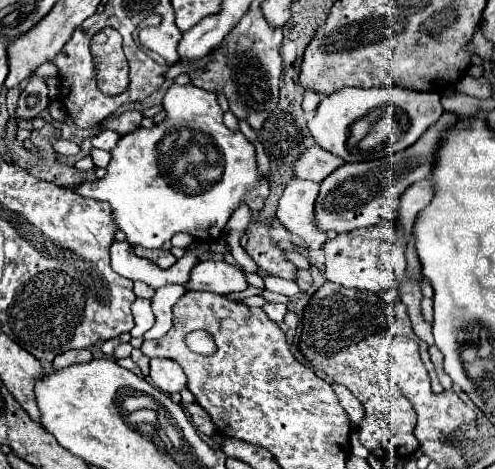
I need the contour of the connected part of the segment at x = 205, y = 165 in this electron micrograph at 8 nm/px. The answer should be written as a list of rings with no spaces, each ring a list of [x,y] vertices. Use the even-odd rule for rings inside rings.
[[[174,83],[174,87],[170,87],[170,89],[166,91],[164,101],[162,101],[162,107],[164,107],[164,111],[166,111],[166,119],[164,119],[162,123],[158,123],[156,127],[152,127],[152,129],[142,129],[142,127],[140,127],[140,129],[136,129],[134,133],[128,133],[128,135],[120,137],[118,145],[112,149],[112,159],[110,159],[110,163],[108,163],[108,167],[106,167],[106,177],[95,181],[83,182],[80,187],[76,187],[76,193],[80,193],[82,197],[96,199],[96,201],[108,201],[108,203],[112,205],[114,219],[116,219],[118,227],[126,233],[126,239],[128,239],[130,245],[140,245],[140,247],[148,247],[148,249],[158,249],[158,247],[162,247],[162,243],[170,241],[170,237],[172,237],[174,233],[178,233],[178,231],[188,233],[188,235],[196,237],[198,241],[212,243],[212,241],[216,241],[216,239],[222,237],[222,231],[224,231],[228,219],[232,217],[232,213],[234,213],[242,203],[248,205],[252,213],[260,213],[260,211],[264,209],[264,201],[266,201],[268,195],[270,195],[270,183],[268,183],[268,179],[258,171],[254,145],[250,145],[250,141],[248,141],[240,131],[230,131],[230,129],[222,123],[222,109],[220,109],[220,105],[218,105],[214,93],[204,91],[204,89],[200,91],[200,87],[196,87],[196,85],[192,85],[192,83],[190,83],[190,85],[176,85],[176,83]],[[204,181],[208,181],[208,183],[214,181],[214,191],[208,191],[210,185],[206,185],[206,189],[204,189],[204,187],[202,187]]]

